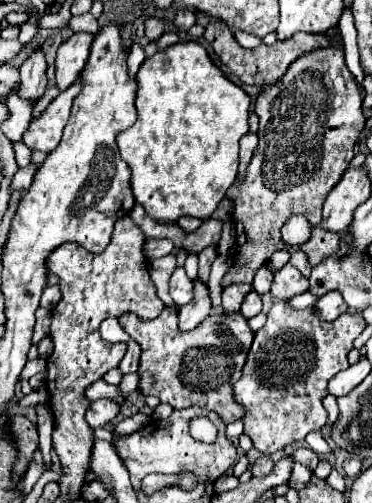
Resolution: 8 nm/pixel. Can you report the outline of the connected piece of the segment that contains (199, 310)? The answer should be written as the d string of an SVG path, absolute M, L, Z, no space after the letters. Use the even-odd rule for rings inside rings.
M194 279L194 299L180 307L180 329L194 329L196 325L200 325L200 321L204 321L204 317L210 315L212 303L210 303L210 295L208 295L208 285L200 279Z

